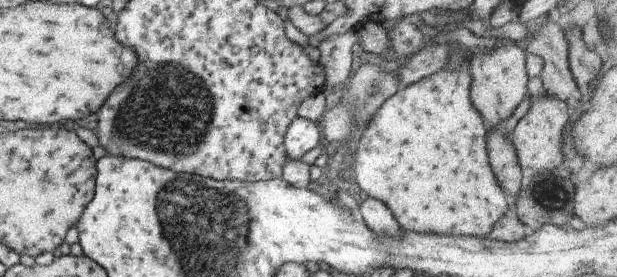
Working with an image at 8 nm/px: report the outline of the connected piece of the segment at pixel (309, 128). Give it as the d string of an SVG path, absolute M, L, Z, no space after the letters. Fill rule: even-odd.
M295 116L287 126L282 141L287 160L295 160L306 151L315 148L321 138L321 132L319 122Z

